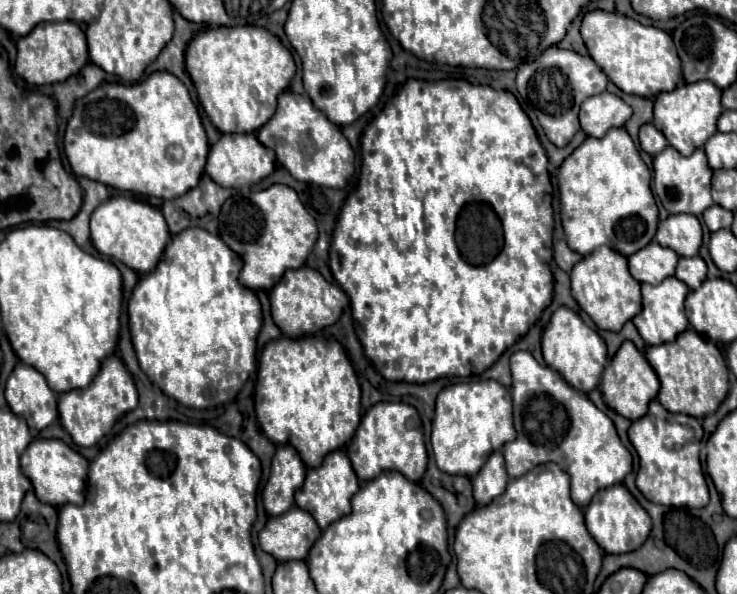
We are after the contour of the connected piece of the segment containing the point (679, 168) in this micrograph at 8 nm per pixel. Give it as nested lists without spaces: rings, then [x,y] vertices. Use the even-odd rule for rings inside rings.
[[[668,146],[654,158],[654,194],[660,198],[664,208],[670,214],[696,214],[700,216],[708,206],[712,206],[710,196],[712,170],[708,166],[706,154],[702,148],[694,150],[692,156],[682,156],[678,150]]]

